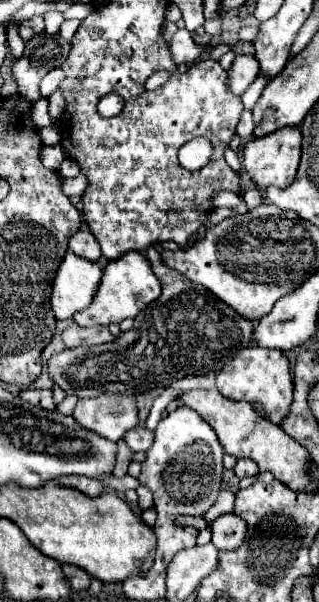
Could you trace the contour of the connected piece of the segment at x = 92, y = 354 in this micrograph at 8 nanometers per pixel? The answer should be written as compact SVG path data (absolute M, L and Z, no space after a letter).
M156 247L146 251L154 273L162 279L162 295L138 317L134 327L112 343L74 347L48 361L48 373L68 395L98 397L102 393L146 393L186 375L218 373L240 349L252 345L254 323L214 297L202 285L194 285L182 273L162 265Z

